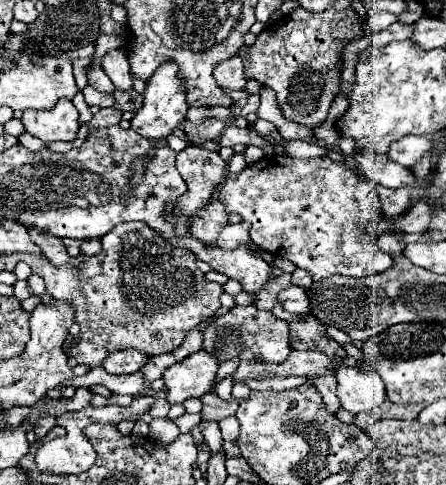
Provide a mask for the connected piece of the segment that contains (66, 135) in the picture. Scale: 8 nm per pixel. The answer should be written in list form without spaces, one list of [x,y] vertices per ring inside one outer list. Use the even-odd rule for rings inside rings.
[[[59,99],[53,109],[37,111],[25,109],[21,123],[27,133],[49,143],[49,141],[73,141],[79,131],[77,109],[69,99]]]

